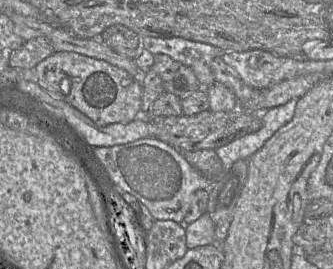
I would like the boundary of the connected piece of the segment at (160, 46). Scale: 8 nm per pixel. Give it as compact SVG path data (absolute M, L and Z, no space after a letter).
M141 37L144 49L152 55L165 54L188 67L196 75L201 89L208 89L215 83L211 62L221 57L223 51L216 46L191 41L180 37Z

